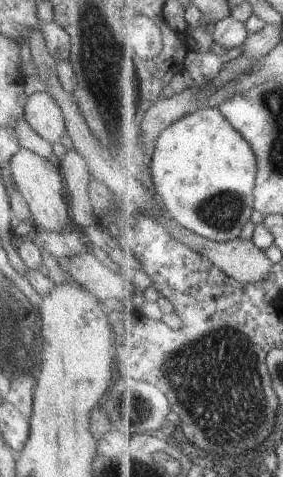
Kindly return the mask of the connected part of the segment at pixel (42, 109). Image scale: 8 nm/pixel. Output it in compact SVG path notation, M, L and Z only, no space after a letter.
M48 92L30 95L23 107L23 117L31 130L49 145L66 140L64 116Z

